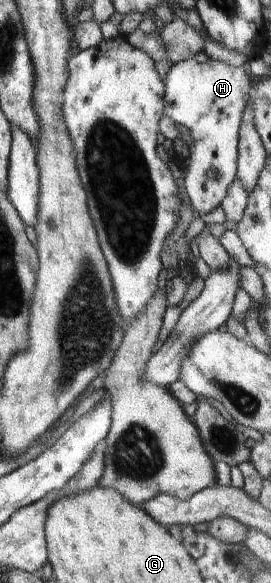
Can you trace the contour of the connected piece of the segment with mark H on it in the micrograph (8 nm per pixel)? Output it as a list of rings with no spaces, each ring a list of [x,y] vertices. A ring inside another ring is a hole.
[[[211,58],[203,63],[194,59],[179,61],[168,70],[164,80],[164,115],[179,125],[189,144],[190,156],[187,159],[191,159],[191,166],[185,170],[184,196],[199,215],[213,212],[223,202],[229,185],[237,178],[239,125],[244,106],[251,100],[254,82],[245,66],[234,67]]]

